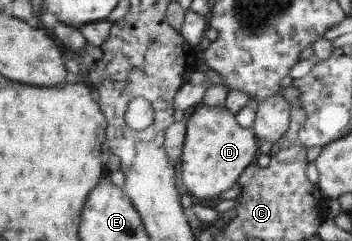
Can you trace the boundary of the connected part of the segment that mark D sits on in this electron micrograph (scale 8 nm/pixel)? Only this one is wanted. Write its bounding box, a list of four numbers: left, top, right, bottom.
[181,104,260,203]

